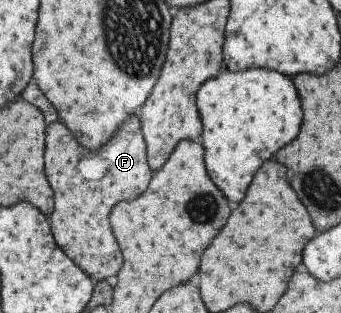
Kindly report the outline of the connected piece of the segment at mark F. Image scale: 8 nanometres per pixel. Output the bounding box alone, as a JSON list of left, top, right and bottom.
[44,116,152,280]

